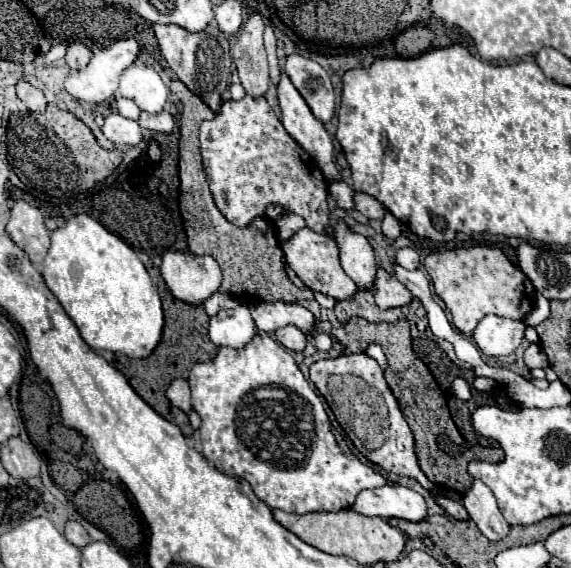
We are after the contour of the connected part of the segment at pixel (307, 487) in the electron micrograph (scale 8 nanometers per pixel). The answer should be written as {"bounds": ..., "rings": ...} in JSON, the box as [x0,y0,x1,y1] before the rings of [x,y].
{"bounds":[188,334,390,514],"rings":[[[256,334],[244,348],[218,348],[216,358],[212,362],[196,364],[190,370],[188,380],[192,388],[192,408],[202,420],[198,438],[202,442],[204,458],[220,472],[248,480],[254,494],[270,508],[296,514],[320,510],[338,512],[350,508],[364,488],[390,484],[382,472],[376,472],[370,464],[364,464],[354,456],[346,438],[332,426],[324,404],[302,376],[294,358],[284,346],[274,342],[270,334]]]}

